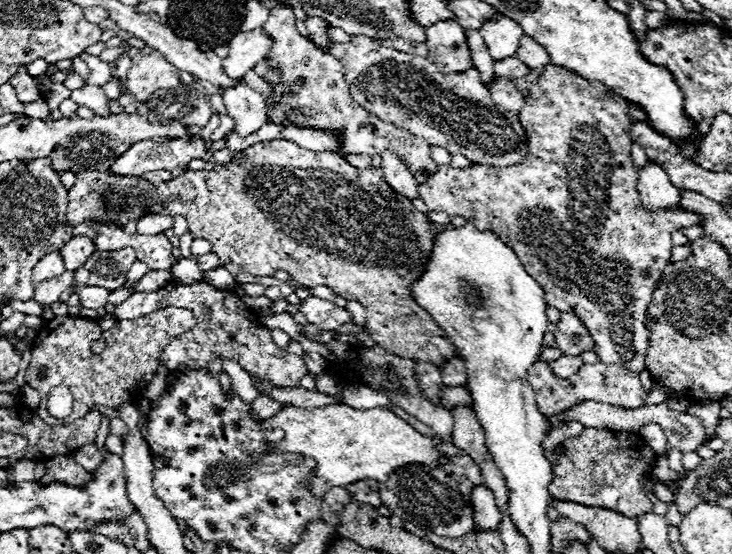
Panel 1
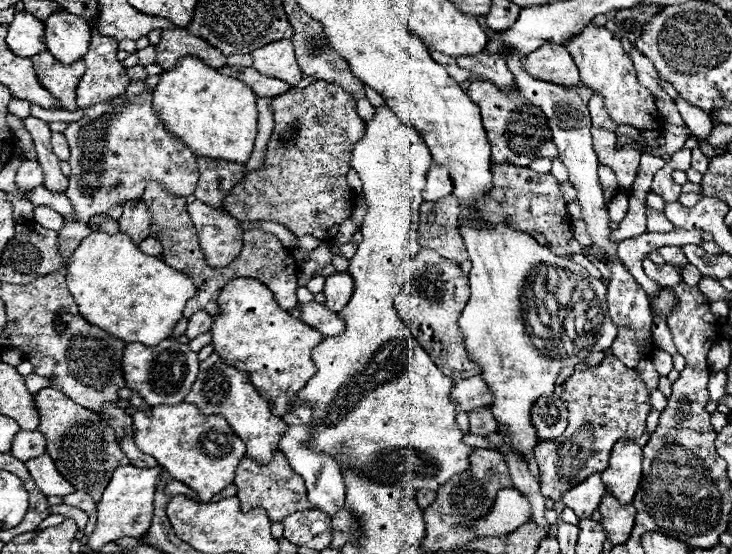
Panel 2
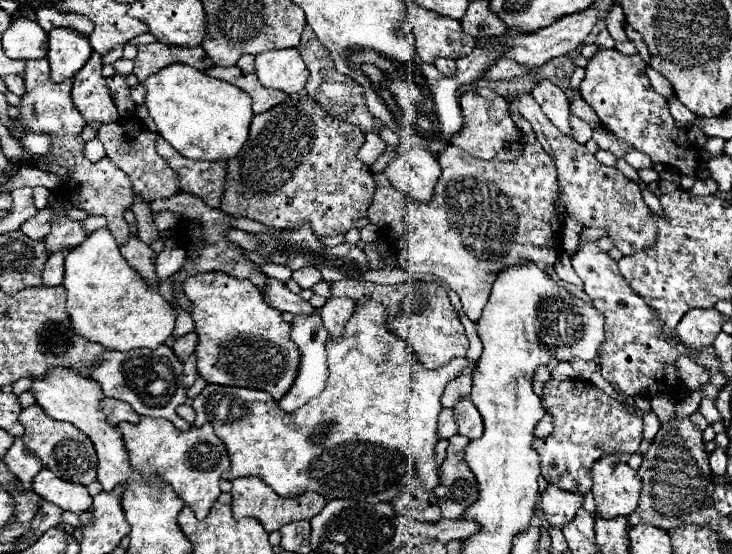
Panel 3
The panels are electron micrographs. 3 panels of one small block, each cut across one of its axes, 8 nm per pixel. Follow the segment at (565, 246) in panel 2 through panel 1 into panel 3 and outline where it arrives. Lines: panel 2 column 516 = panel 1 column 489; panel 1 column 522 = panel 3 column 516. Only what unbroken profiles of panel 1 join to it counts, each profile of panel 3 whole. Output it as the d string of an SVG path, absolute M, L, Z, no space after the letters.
M510 104L510 116L522 132L524 152L520 158L516 158L514 162L476 160L464 150L448 146L444 152L438 154L442 174L428 202L420 202L412 196L400 194L392 186L386 186L376 188L372 206L366 212L370 224L376 224L396 250L398 266L404 268L408 274L428 272L440 276L460 296L464 312L472 322L478 322L482 308L488 302L494 276L500 270L524 262L534 262L540 270L546 272L548 266L558 260L562 244L562 226L558 224L552 206L554 198L558 196L556 168L552 166L552 160L542 150L542 146L536 142L532 126L522 118L514 104Z

